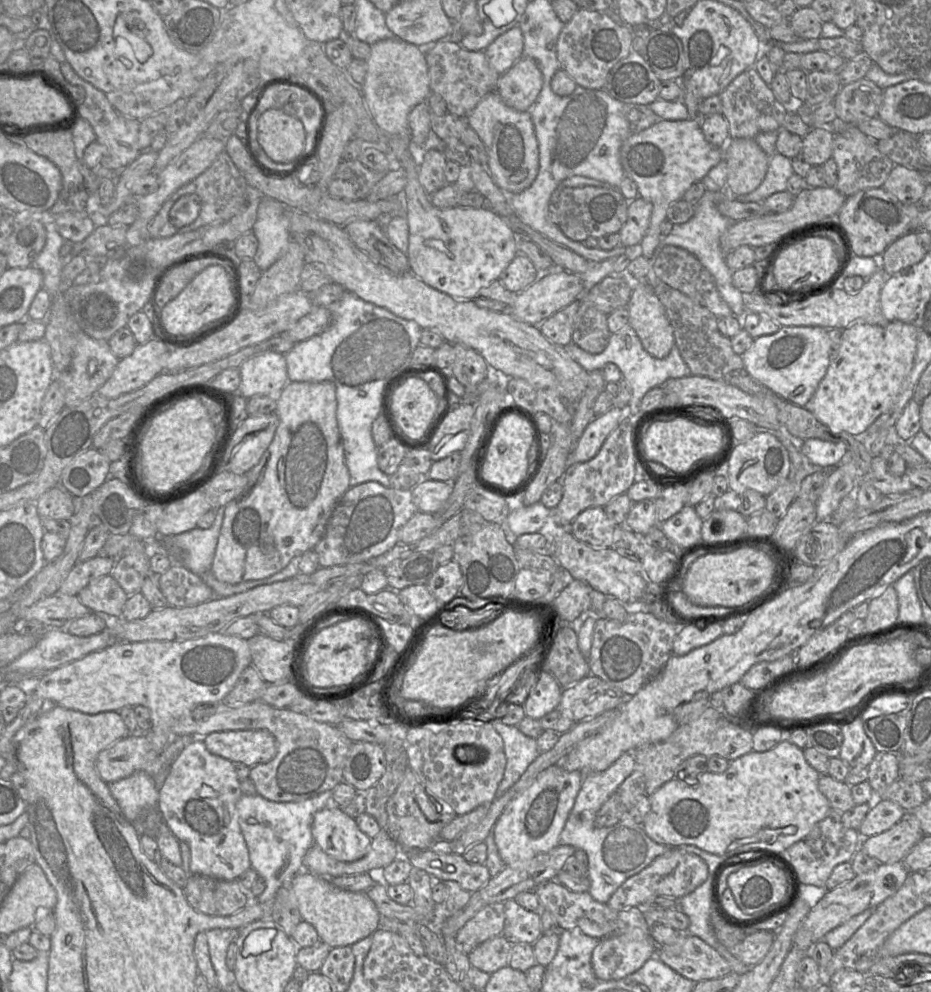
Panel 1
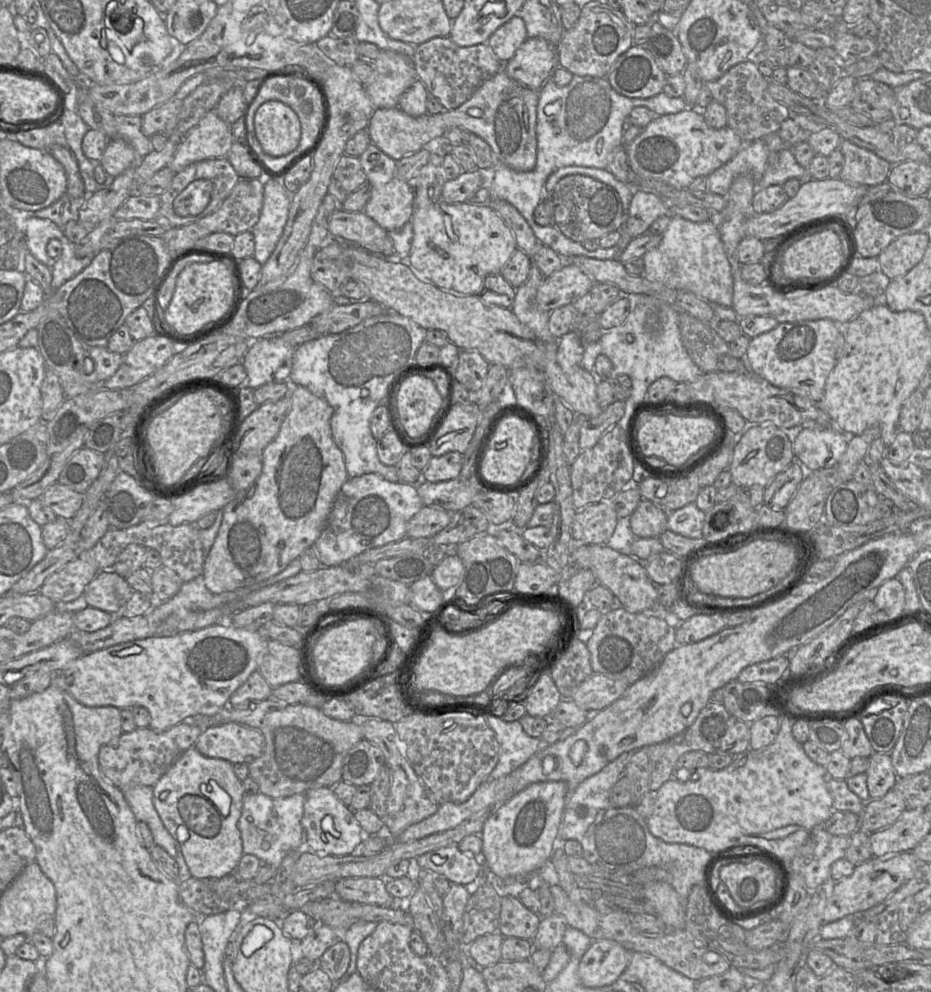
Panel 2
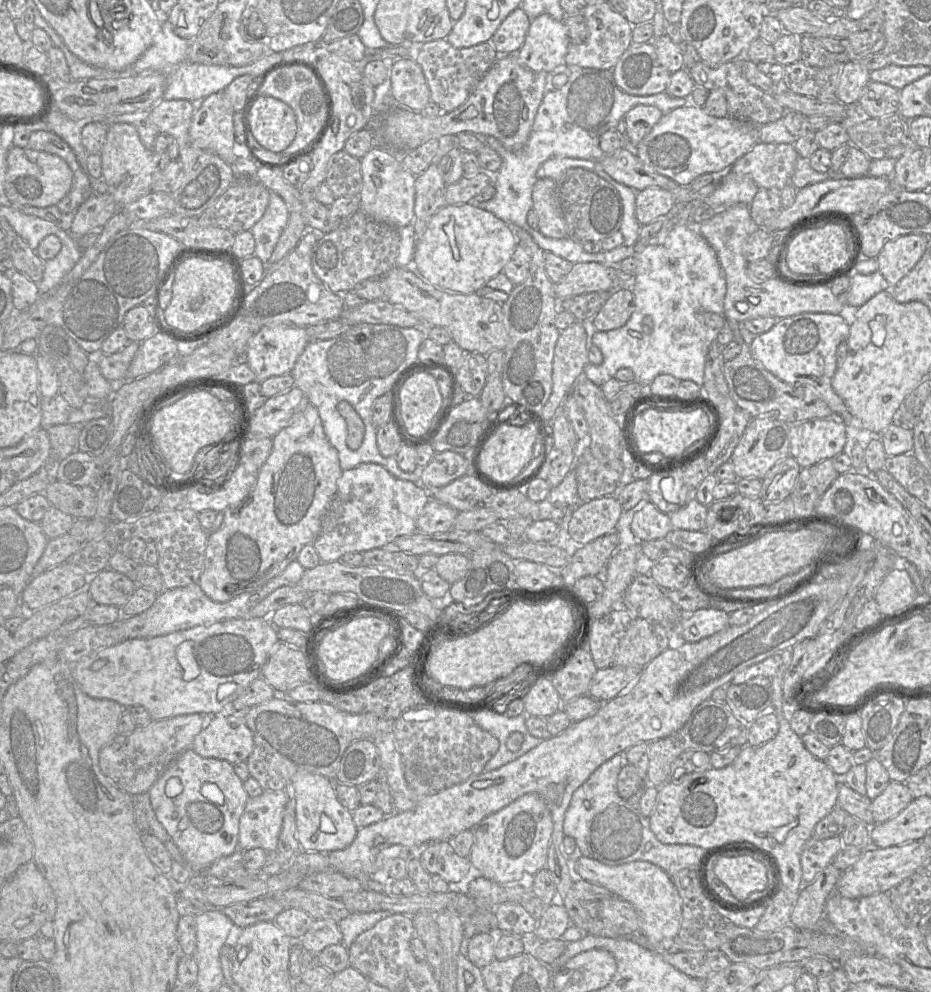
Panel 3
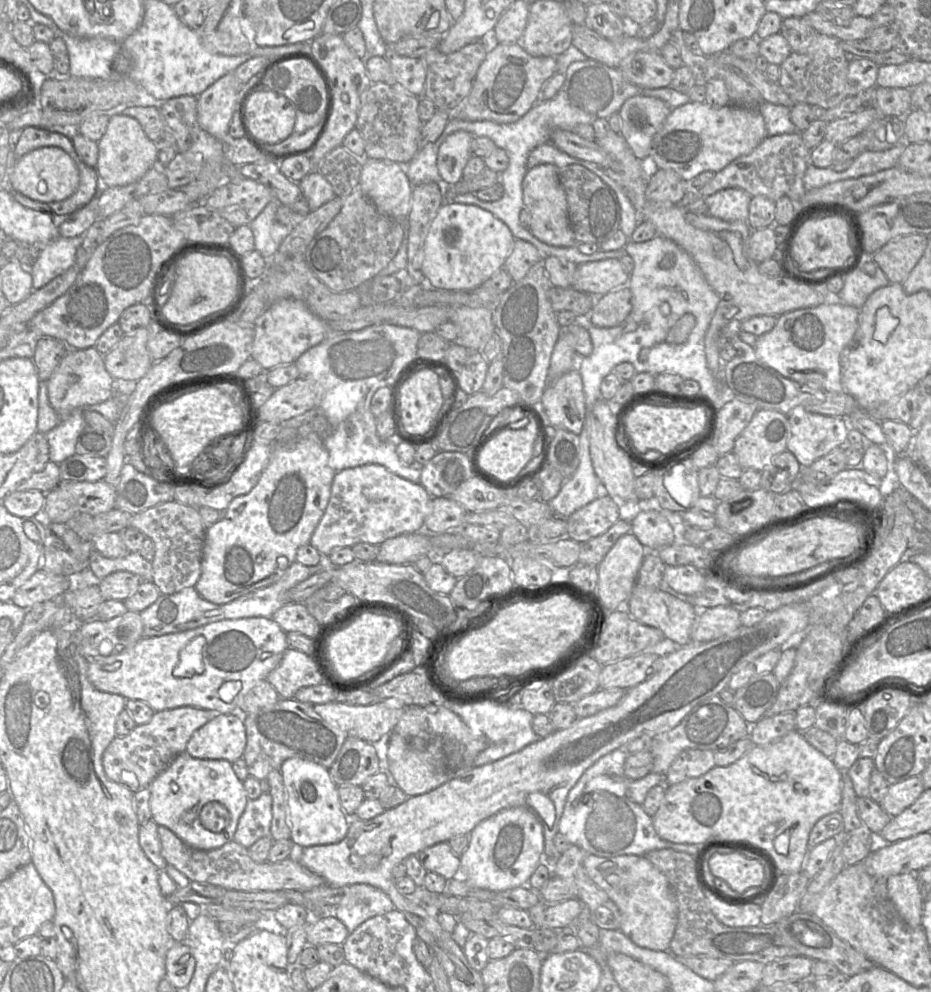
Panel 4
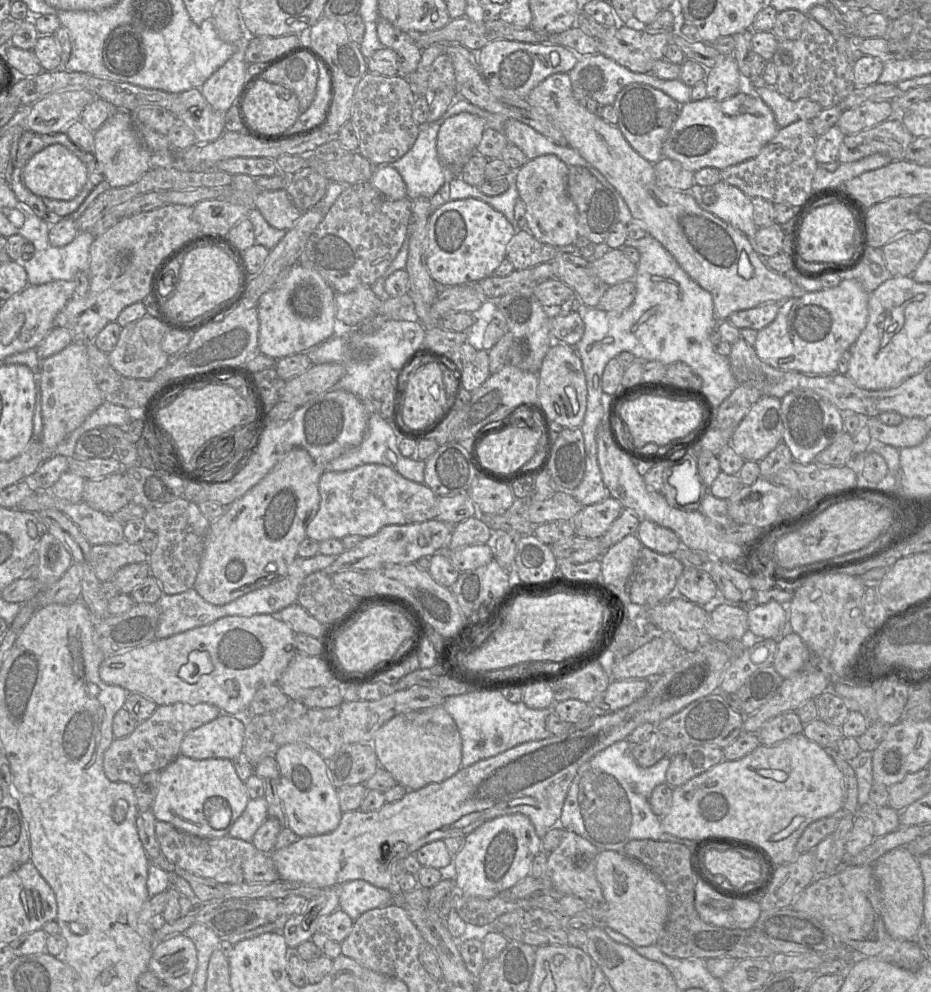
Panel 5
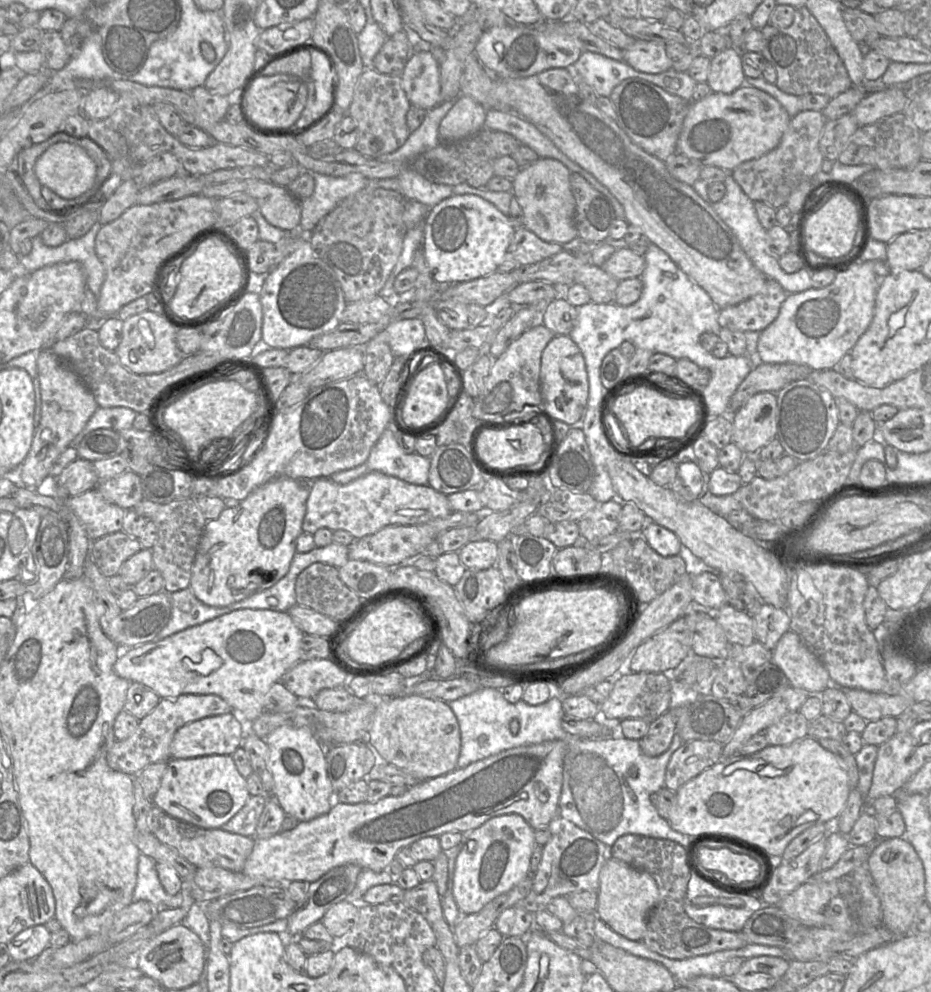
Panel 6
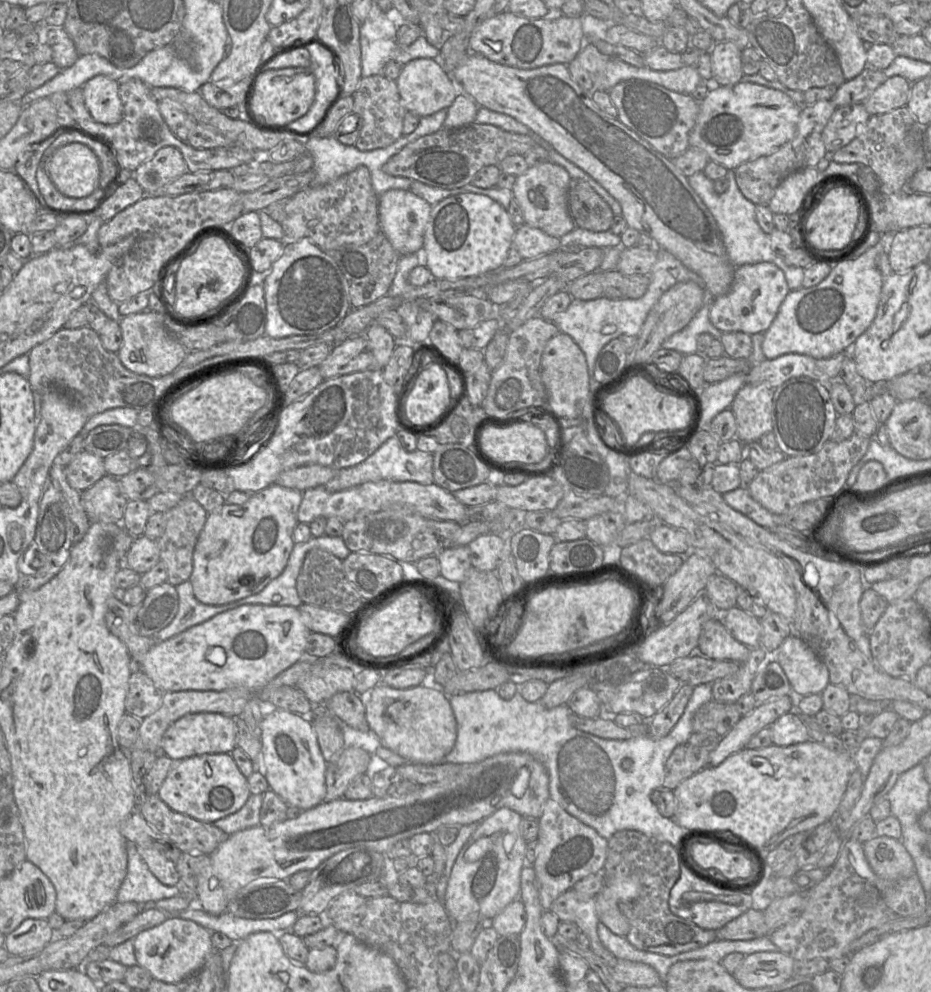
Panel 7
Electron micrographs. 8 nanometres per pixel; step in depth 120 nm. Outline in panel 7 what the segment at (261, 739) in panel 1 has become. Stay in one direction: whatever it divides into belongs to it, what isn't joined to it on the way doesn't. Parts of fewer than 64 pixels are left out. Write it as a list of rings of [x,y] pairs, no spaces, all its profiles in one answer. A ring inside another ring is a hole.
[[[220,713],[187,714],[172,723],[164,732],[160,752],[173,761],[210,753],[231,753],[236,747],[236,720]]]

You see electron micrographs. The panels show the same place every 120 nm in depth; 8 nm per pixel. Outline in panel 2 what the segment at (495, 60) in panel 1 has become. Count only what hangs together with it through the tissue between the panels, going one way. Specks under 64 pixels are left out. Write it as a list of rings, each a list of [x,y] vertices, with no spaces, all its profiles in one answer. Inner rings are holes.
[[[515,15],[500,26],[486,43],[499,60],[506,63],[514,56],[517,49],[527,38],[524,20],[519,15]]]

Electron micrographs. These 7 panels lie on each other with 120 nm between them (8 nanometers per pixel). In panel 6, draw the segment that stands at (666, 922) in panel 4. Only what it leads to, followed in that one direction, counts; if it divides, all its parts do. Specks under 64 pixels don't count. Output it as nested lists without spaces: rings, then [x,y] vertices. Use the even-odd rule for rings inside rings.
[[[608,857],[599,874],[596,915],[615,932],[624,937],[642,941],[650,910],[659,900],[659,890],[654,878],[627,863]]]

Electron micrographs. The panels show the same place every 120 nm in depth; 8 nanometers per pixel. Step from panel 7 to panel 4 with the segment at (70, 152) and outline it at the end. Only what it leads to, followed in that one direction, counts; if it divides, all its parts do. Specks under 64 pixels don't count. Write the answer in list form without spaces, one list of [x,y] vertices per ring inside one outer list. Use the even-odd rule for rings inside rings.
[[[54,146],[40,147],[20,157],[10,177],[15,191],[47,204],[69,198],[77,190],[79,181],[79,170],[73,159],[63,149]]]

